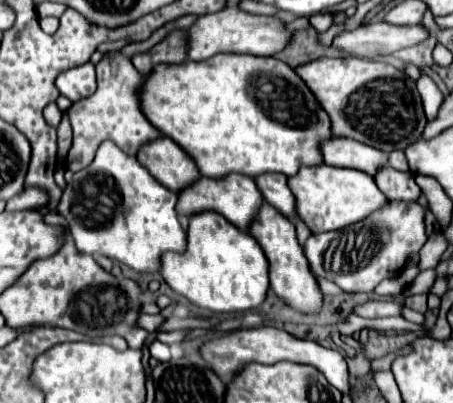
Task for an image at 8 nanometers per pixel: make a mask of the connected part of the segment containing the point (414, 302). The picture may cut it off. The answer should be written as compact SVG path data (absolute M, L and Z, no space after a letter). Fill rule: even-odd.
M406 295L404 305L418 311L418 313L426 313L426 295Z

